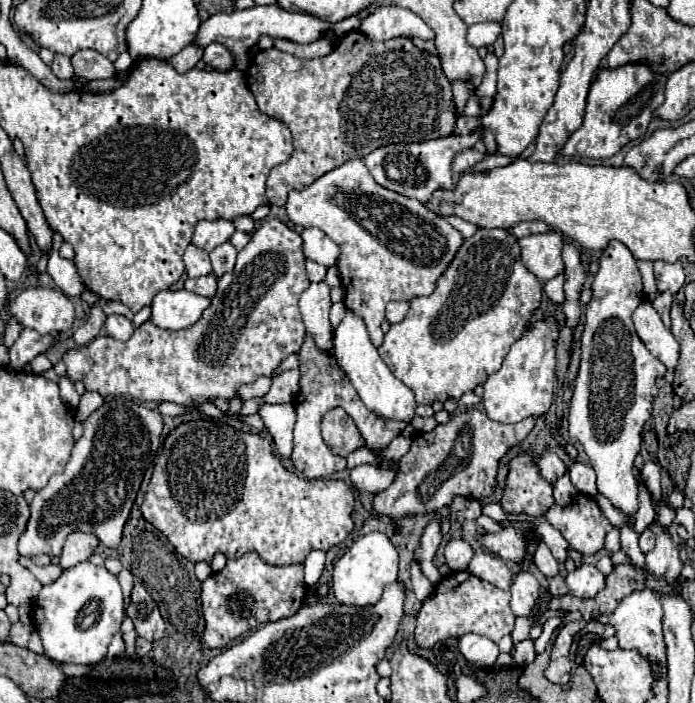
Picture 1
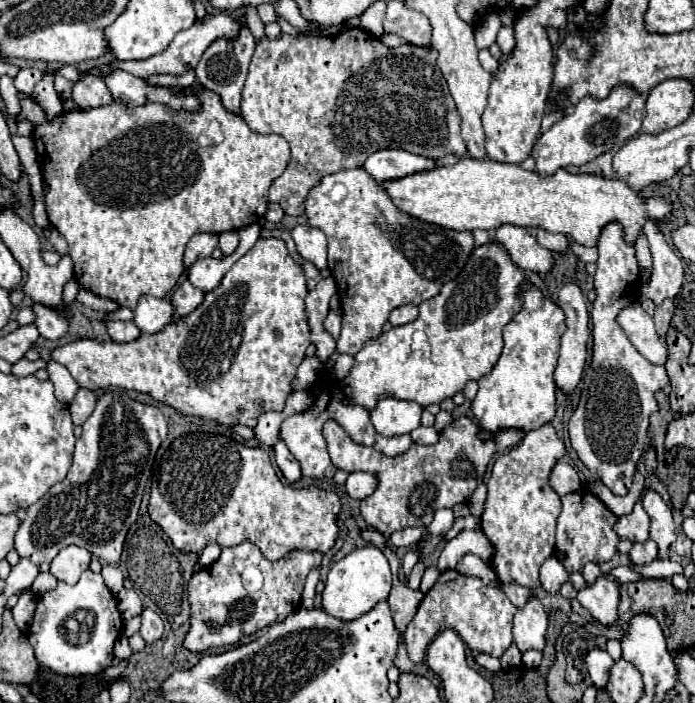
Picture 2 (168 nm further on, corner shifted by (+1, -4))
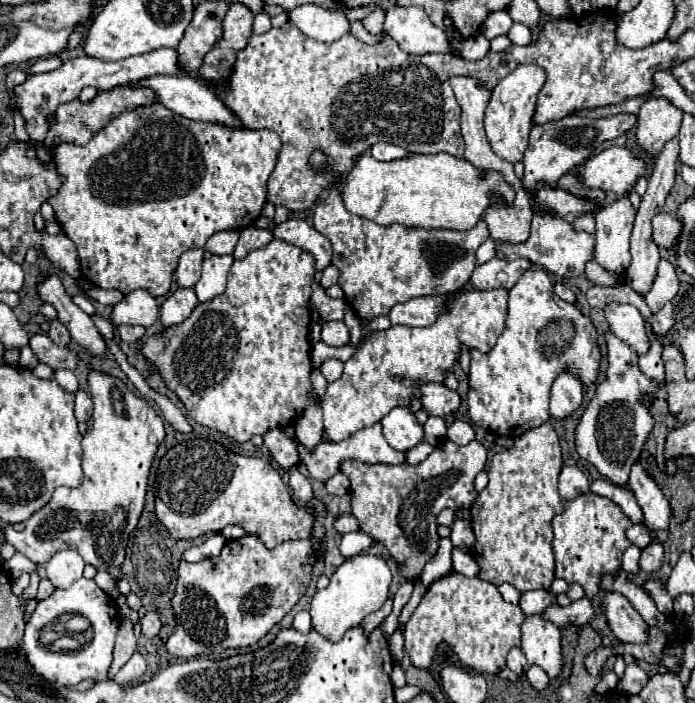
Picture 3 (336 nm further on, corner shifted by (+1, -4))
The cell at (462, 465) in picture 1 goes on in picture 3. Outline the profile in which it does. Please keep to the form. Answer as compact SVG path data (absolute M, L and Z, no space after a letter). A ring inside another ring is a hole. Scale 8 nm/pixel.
M445 441L433 449L433 453L421 461L419 465L367 465L361 461L345 461L341 471L351 481L351 513L359 521L359 531L375 539L377 543L385 545L389 555L399 563L399 573L409 581L417 581L425 563L437 553L439 549L439 535L437 535L437 515L445 509L469 509L477 497L473 487L475 475L483 471L487 463L487 451L479 441L471 441L469 445L455 445Z

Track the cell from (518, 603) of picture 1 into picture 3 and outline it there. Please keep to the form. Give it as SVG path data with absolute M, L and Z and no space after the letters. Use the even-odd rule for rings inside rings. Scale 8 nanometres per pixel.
M529 615L521 625L521 631L521 649L529 665L539 665L551 679L557 679L563 673L561 631L539 615Z

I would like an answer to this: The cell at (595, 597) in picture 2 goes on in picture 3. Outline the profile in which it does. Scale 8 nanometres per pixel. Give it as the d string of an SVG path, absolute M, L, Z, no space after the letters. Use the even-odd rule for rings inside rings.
M607 593L603 599L605 615L611 631L623 643L647 643L649 625L641 619L641 615L633 609L633 605L621 593Z

